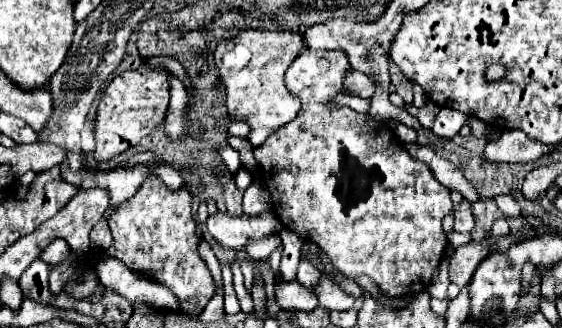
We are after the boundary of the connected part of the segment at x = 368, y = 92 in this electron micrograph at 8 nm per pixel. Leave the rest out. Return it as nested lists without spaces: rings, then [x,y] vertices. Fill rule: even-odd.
[[[350,71],[346,77],[346,89],[352,95],[360,95],[360,97],[372,97],[374,93],[374,83],[370,81],[368,75],[360,73],[360,71]]]

